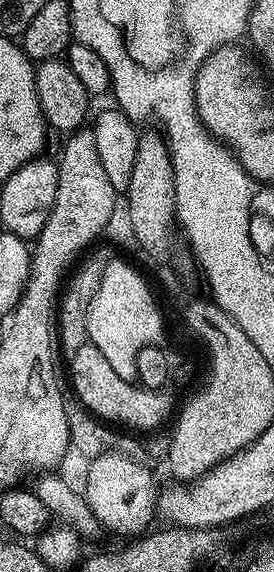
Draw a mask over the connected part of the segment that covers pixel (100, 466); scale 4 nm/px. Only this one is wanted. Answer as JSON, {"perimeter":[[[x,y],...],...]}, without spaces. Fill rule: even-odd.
{"perimeter":[[[118,452],[92,457],[88,461],[89,469],[85,472],[83,495],[102,529],[118,532],[125,538],[133,538],[144,533],[157,516],[157,498],[159,484],[153,481],[148,463],[132,460]]]}

